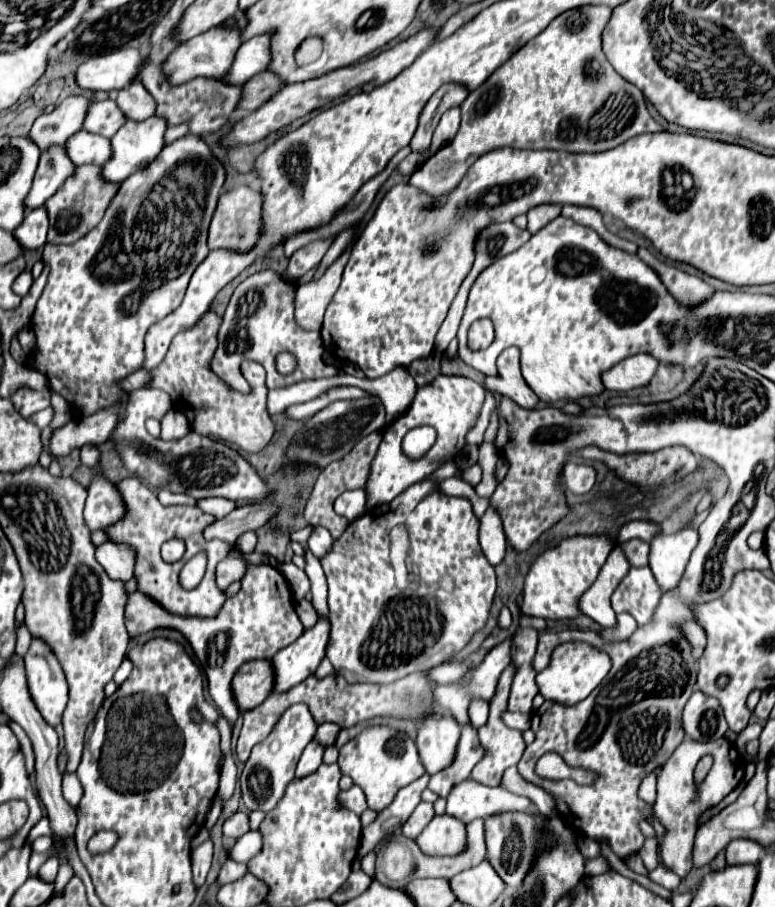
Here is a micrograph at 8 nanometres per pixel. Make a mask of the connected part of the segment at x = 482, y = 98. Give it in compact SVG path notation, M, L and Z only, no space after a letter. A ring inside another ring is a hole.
M584 5L584 7L570 9L570 11L562 13L562 15L558 15L540 35L536 35L536 37L534 37L532 41L528 41L520 51L516 51L502 67L498 67L498 69L488 77L488 83L484 83L484 87L478 87L476 91L472 91L472 93L466 97L466 101L462 103L462 127L460 127L460 131L458 131L456 137L448 143L448 147L442 147L440 151L436 151L432 157L426 159L424 165L420 165L420 167L412 173L410 185L416 187L416 189L420 189L420 191L424 191L424 193L428 193L428 195L432 195L432 197L442 197L442 195L446 195L446 193L450 193L450 191L454 191L454 189L458 187L458 183L462 181L462 177L466 175L466 171L472 167L472 163L474 163L480 155L484 155L484 153L488 153L488 151L492 151L492 149L500 149L500 147L514 147L514 149L558 149L558 151L570 151L570 153L606 151L606 149L612 149L612 147L616 147L616 145L628 141L628 139L634 137L634 135L662 131L662 125L658 125L658 123L652 119L652 115L648 113L646 103L644 103L644 95L642 95L634 85L630 85L628 81L624 81L624 79L614 71L614 67L608 63L606 55L602 53L600 35L602 35L602 31L604 31L604 27L606 27L606 23L608 23L608 19L610 19L610 13L612 13L612 9L606 7L606 5ZM618 91L622 91L622 93L628 95L628 125L624 125L626 129L612 129L610 135L598 135L598 133L594 133L594 129L592 129L592 133L590 133L590 123L588 123L588 121L594 117L594 113L598 113L598 111L602 109L602 105L608 101L608 97L610 97L610 95L616 95Z

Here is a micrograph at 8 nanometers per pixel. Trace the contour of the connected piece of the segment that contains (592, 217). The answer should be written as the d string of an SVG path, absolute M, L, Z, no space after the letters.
M568 205L568 215L584 215L584 225L586 227L592 227L606 243L612 245L612 239L614 239L614 233L610 233L602 221L602 213L596 211L596 209L588 209L588 207L572 207Z

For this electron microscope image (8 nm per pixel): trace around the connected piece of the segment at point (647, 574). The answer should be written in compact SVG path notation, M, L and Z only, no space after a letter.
M630 567L628 575L622 579L622 583L616 587L614 595L611 596L611 606L616 614L630 613L634 615L639 627L648 623L653 616L658 603L660 603L662 591L658 587L658 583L654 581L654 575L650 571L650 567Z

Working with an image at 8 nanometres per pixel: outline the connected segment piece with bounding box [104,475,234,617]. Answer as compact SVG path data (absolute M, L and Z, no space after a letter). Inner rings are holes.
M136 475L122 479L120 483L116 483L116 489L126 505L126 513L120 521L112 523L110 527L104 529L104 533L108 535L108 539L112 543L126 543L132 549L136 549L136 563L134 563L134 577L136 577L136 589L144 595L148 595L152 601L156 601L158 605L162 605L166 611L180 615L180 617L216 617L218 611L222 609L224 601L226 601L226 593L220 591L220 587L216 585L216 565L226 559L230 555L230 551L234 549L230 543L214 539L214 541L204 541L202 533L208 527L208 523L216 521L212 515L200 511L198 507L190 507L190 505L180 505L180 507L164 507L156 493L150 491ZM172 537L182 537L186 539L186 555L178 561L178 563L166 563L160 557L160 547L164 541L172 539ZM202 549L208 551L208 569L204 579L200 581L198 587L186 591L180 581L178 575L184 567L184 563L188 559L192 559L196 553L200 553Z

